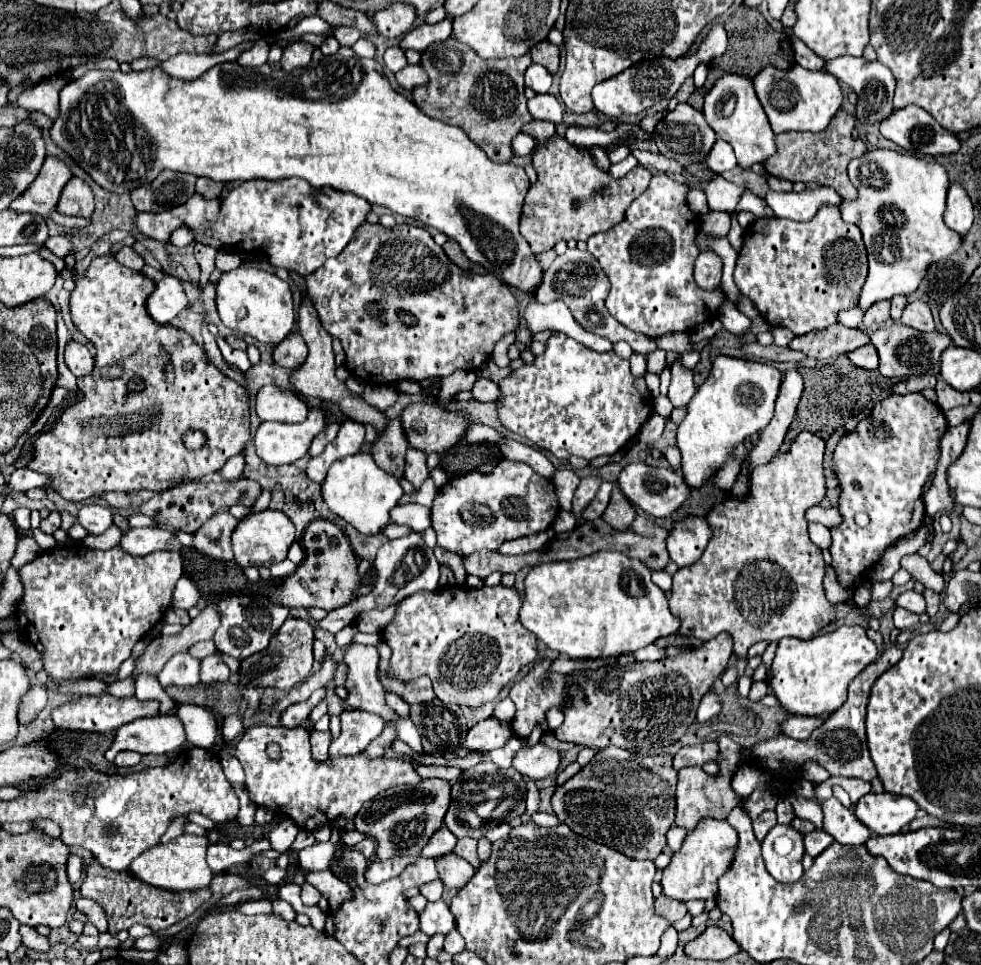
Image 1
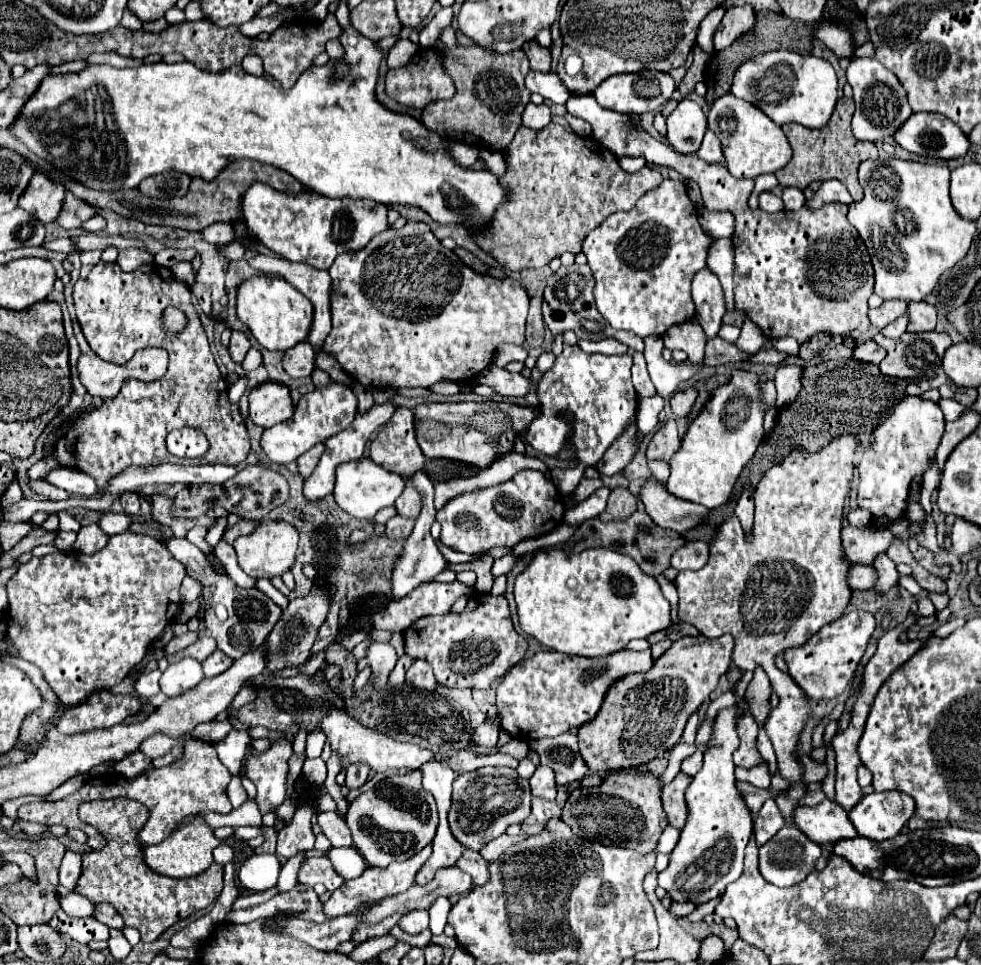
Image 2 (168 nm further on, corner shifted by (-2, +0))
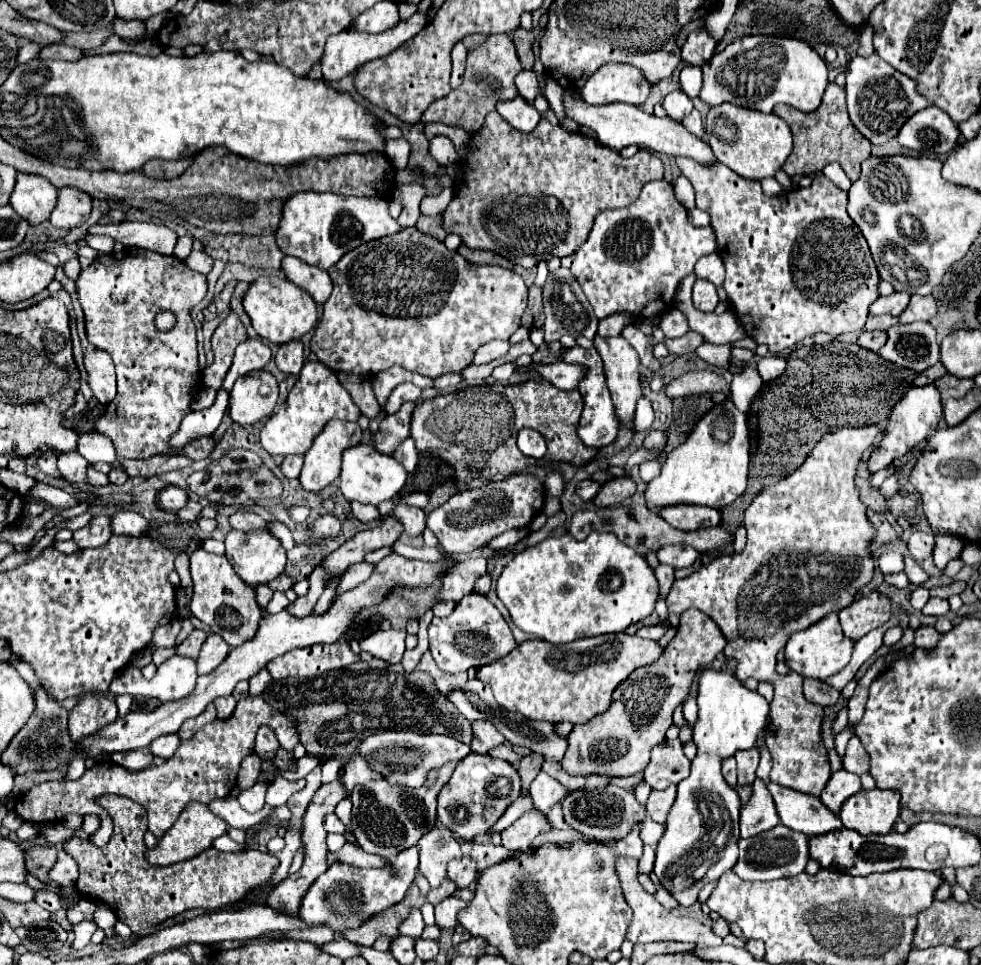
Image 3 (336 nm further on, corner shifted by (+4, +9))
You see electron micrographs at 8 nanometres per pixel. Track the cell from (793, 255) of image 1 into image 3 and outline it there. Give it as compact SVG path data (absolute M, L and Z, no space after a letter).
M680 157L676 163L696 191L696 207L710 215L710 225L718 243L716 251L726 267L722 287L748 337L758 345L766 345L770 353L780 353L816 333L838 337L864 329L868 307L880 295L880 275L864 235L846 213L846 191L836 187L824 173L818 173L808 189L798 187L792 193L766 197L758 181L744 181L722 163L716 163L716 169L704 169L704 165L688 161L688 157Z

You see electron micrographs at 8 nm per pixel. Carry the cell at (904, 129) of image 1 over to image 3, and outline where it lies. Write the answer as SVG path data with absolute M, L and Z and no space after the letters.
M928 107L910 117L904 123L904 129L898 133L898 141L902 147L924 151L924 153L950 153L958 145L960 129L958 125L938 107Z

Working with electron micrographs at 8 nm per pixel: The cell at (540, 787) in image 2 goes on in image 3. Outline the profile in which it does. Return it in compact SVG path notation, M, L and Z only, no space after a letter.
M544 771L540 773L540 777L536 777L530 785L530 795L532 795L532 803L540 813L548 813L556 803L564 801L564 797L568 795L566 787L560 785L556 779L552 779L550 775L546 775Z

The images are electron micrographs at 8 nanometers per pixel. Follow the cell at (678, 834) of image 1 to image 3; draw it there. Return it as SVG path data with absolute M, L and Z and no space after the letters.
M650 817L642 823L642 829L640 829L640 839L646 843L646 845L656 845L660 841L660 835L664 833L664 825L662 823L656 823L652 821Z

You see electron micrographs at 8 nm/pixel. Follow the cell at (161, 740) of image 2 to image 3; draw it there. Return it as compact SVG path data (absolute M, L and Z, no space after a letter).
M164 735L164 737L158 737L156 741L152 741L150 749L156 757L162 757L162 759L170 759L174 757L174 753L178 751L180 747L180 737L178 735Z

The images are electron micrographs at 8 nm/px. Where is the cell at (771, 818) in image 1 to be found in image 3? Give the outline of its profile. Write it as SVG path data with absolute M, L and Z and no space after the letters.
M758 779L752 785L752 797L746 807L740 811L740 835L742 837L754 837L762 831L770 831L780 821L776 817L776 807L772 805L772 797L768 789L764 789L764 783Z

